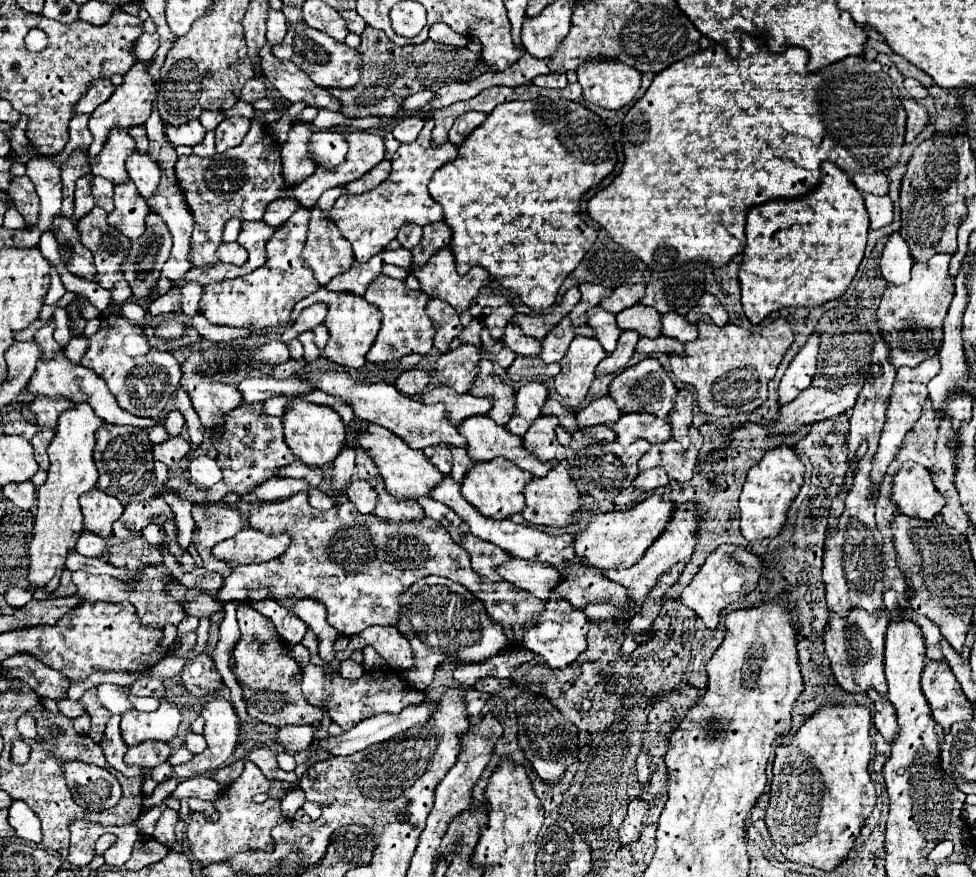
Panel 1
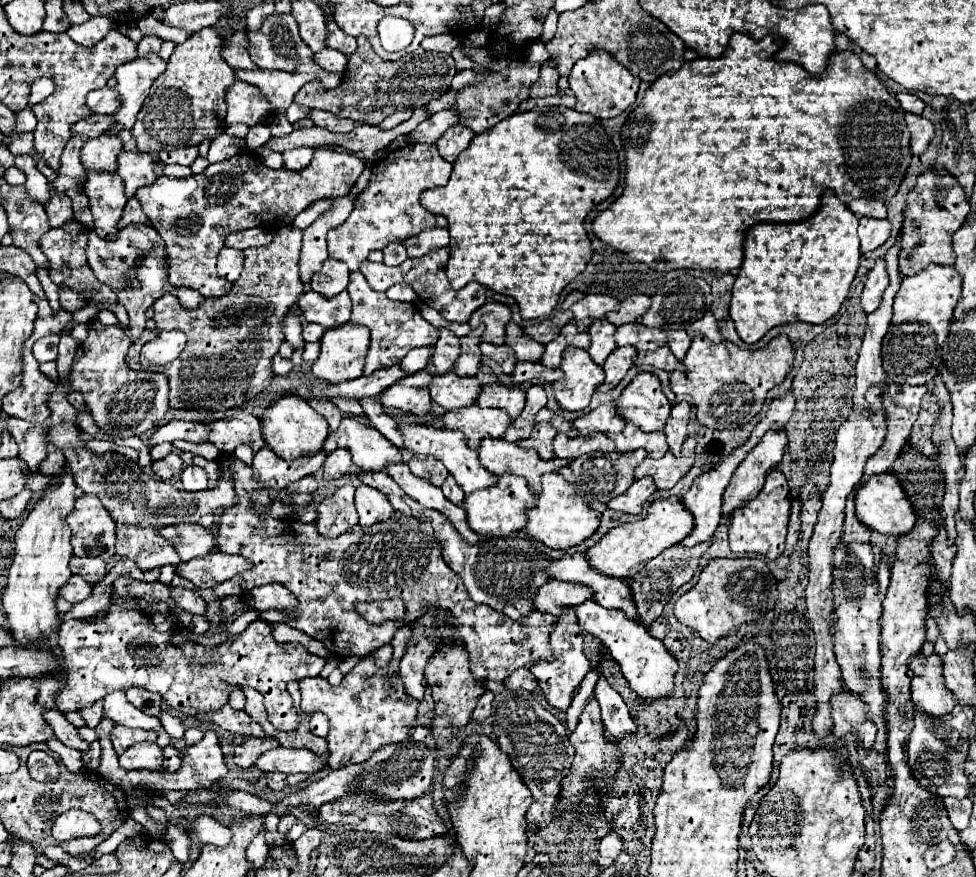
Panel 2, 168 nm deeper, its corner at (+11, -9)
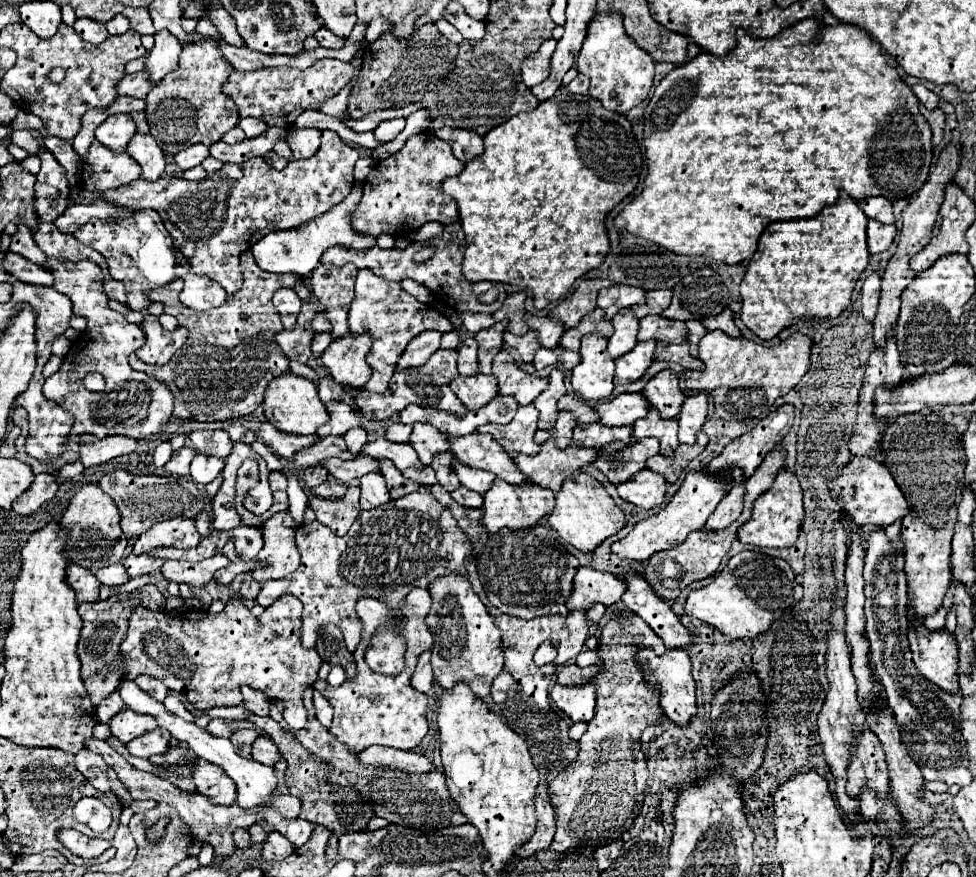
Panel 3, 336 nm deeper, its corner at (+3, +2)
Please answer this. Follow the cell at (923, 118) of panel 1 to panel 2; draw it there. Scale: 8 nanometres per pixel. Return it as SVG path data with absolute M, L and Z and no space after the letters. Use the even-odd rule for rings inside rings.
M905 113L905 121L911 133L911 153L921 155L927 149L929 141L933 139L933 123L921 115L911 113Z

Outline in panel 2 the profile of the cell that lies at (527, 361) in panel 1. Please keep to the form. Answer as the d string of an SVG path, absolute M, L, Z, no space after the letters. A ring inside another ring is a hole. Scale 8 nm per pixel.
M517 363L515 371L513 371L513 381L519 385L519 383L525 383L525 381L541 377L541 373L543 373L541 363Z

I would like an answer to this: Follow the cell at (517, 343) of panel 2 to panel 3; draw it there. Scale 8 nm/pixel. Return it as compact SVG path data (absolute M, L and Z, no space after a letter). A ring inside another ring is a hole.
M525 314L525 322L531 330L539 332L539 340L545 348L557 348L561 334L565 332L565 326L559 318L537 318L533 314Z

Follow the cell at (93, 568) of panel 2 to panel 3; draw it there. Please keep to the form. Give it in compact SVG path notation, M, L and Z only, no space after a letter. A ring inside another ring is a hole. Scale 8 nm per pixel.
M111 564L107 568L101 568L95 572L95 576L101 584L111 584L111 586L121 586L129 582L129 574L123 568L123 564Z

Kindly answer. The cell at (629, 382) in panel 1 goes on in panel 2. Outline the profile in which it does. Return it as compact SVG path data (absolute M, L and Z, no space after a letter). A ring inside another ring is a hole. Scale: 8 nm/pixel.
M641 371L615 399L615 409L625 421L633 421L643 431L661 431L669 419L671 403L661 391L659 379Z

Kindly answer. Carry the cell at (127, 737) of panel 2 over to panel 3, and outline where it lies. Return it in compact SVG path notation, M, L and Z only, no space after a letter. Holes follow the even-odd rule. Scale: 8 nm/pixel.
M125 708L125 710L121 710L119 714L113 716L113 720L109 722L109 728L111 728L111 732L117 740L127 744L137 736L143 736L143 734L155 730L157 724L153 722L153 716L137 714L137 712Z

